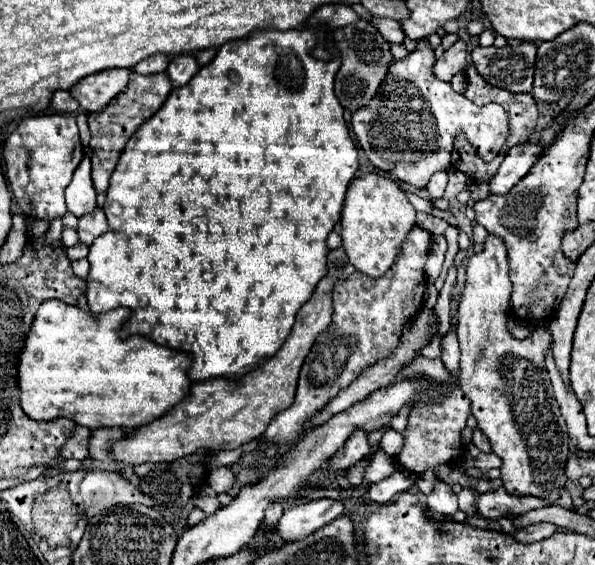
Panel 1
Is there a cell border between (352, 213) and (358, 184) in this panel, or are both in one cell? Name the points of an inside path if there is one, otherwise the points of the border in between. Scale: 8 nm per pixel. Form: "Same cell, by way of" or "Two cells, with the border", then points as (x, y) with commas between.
Same cell, by way of (358, 199)

